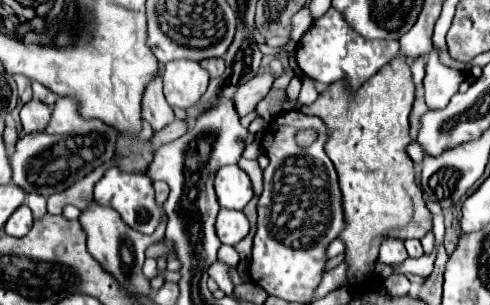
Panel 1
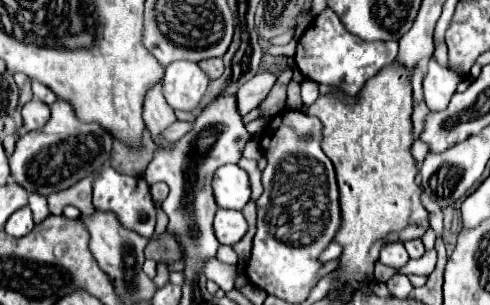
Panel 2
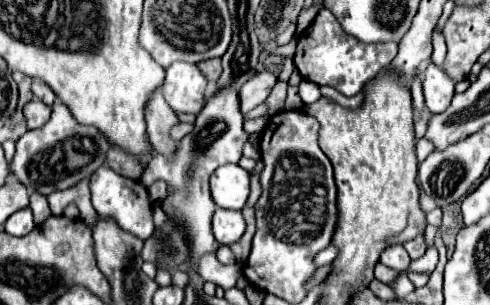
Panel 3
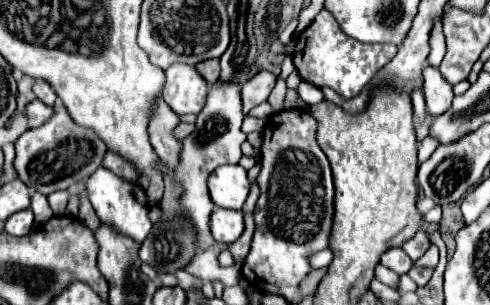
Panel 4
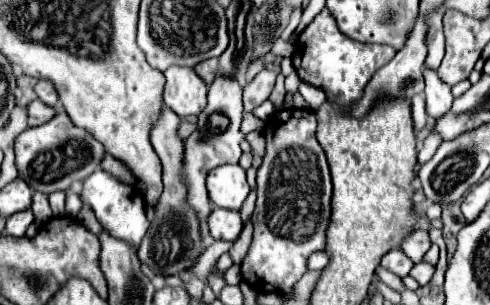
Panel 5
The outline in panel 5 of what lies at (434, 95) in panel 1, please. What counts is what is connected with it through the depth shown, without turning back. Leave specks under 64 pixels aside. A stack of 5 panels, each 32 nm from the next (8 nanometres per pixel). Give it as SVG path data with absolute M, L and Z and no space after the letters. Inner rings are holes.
M424 70L424 78L426 78L426 114L434 120L442 118L450 106L452 106L452 92L450 92L450 86L444 84L438 74L434 70Z

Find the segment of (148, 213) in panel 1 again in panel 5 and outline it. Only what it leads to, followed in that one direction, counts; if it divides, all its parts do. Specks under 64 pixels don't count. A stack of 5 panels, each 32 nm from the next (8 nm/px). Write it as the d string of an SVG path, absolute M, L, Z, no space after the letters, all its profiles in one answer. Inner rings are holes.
M96 170L92 176L88 176L84 180L84 186L82 186L82 192L80 192L80 198L84 204L88 204L98 222L102 224L102 228L116 240L124 240L128 242L132 248L138 248L140 246L140 240L144 238L150 222L146 218L146 208L144 208L144 198L140 196L140 192L136 192L132 186L126 186L122 182L118 182L114 176L110 176L108 172L104 170Z

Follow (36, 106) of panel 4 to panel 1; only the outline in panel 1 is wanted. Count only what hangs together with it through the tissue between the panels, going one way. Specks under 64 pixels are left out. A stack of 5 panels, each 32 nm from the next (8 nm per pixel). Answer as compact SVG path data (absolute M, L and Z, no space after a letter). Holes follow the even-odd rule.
M30 100L30 102L24 104L24 110L22 110L22 128L24 128L24 132L30 134L30 132L44 130L48 126L50 116L52 116L50 106L46 106L40 100Z

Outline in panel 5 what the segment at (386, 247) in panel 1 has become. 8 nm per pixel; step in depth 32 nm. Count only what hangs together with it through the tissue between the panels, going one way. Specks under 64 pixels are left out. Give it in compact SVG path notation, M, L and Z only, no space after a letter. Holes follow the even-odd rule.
M390 250L384 258L382 258L382 264L380 264L384 270L388 272L394 272L396 276L404 278L408 276L408 272L412 270L412 260L408 260L408 256L404 256L402 250Z

